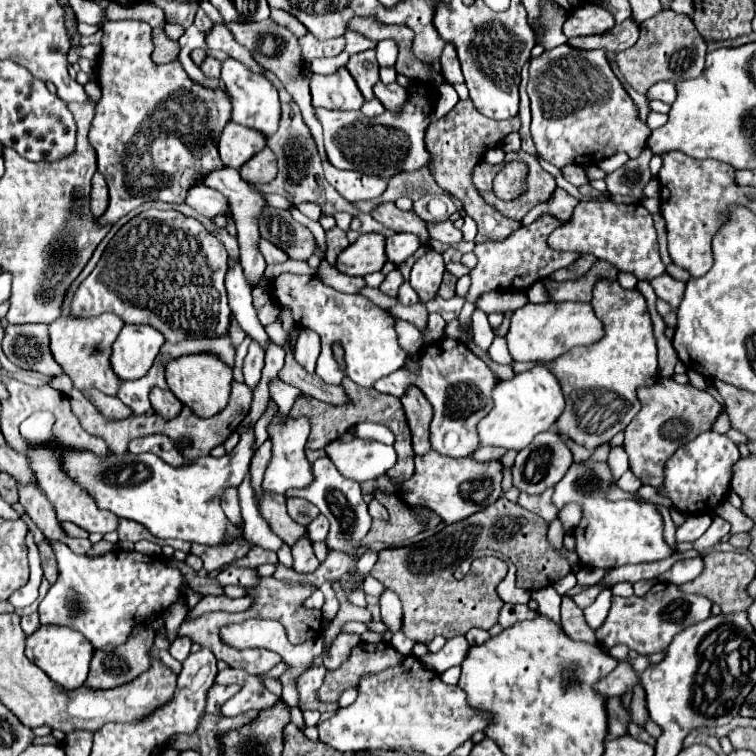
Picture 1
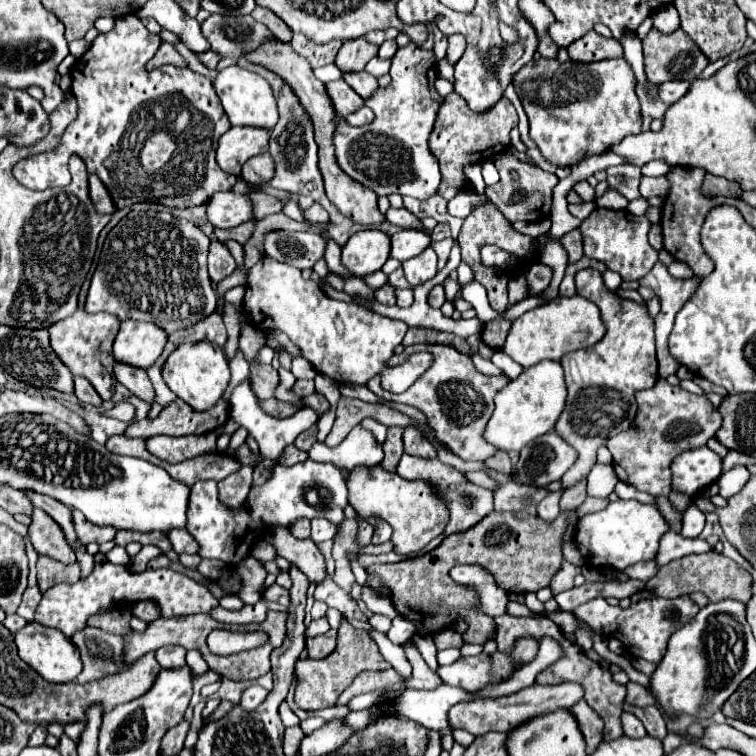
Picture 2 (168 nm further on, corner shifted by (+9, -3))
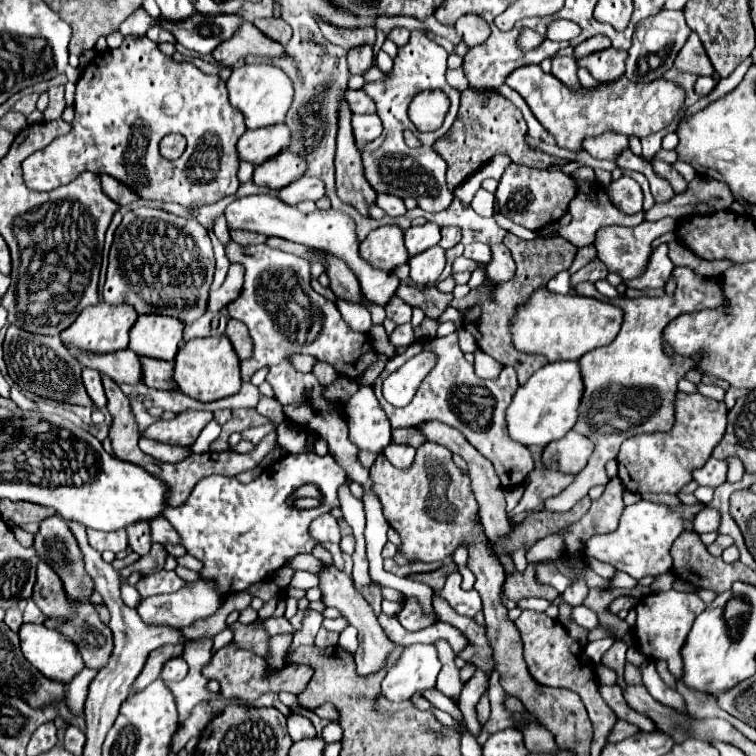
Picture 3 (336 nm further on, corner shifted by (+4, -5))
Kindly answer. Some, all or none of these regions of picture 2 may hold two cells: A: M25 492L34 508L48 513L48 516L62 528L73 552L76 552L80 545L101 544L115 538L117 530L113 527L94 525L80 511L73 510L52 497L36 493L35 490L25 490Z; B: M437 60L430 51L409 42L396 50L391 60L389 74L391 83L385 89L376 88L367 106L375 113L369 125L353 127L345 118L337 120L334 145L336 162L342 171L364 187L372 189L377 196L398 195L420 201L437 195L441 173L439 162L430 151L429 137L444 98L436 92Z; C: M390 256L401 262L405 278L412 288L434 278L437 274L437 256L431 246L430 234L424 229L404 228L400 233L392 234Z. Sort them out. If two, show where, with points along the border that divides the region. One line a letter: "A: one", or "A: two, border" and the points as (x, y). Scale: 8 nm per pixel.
A: two, border (73, 510), (72, 524), (77, 538), (83, 544)
B: one
C: two, border (430, 246), (428, 245), (419, 253), (401, 262)

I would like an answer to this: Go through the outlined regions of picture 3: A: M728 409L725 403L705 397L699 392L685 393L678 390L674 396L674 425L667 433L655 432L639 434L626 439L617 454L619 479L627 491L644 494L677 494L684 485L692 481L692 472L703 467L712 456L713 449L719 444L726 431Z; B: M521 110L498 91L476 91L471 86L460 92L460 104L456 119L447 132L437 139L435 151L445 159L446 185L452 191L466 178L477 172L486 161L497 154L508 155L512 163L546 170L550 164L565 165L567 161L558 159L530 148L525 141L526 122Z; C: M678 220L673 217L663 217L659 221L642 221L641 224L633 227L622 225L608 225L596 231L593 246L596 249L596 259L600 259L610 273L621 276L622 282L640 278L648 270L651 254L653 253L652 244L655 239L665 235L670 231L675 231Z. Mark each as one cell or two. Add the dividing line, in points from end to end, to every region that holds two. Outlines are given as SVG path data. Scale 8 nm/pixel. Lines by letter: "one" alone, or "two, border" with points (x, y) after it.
A: one
B: one
C: one

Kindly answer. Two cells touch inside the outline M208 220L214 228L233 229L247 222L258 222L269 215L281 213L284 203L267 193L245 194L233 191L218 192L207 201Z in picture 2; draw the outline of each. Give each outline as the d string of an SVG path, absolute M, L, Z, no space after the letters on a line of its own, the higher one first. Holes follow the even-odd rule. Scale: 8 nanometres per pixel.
M233 191L218 192L207 201L208 220L214 228L233 229L242 223L253 222L253 201L246 194Z
M252 191L247 193L247 195L253 201L254 222L258 222L258 220L264 219L264 217L272 214L281 213L284 209L284 203L278 197L272 197L272 195L267 195L267 193Z

